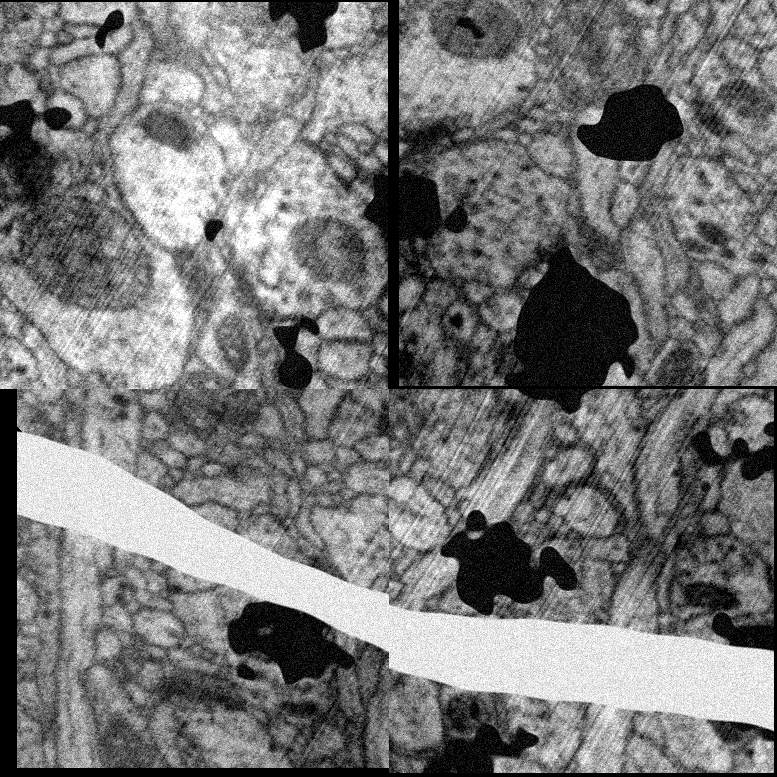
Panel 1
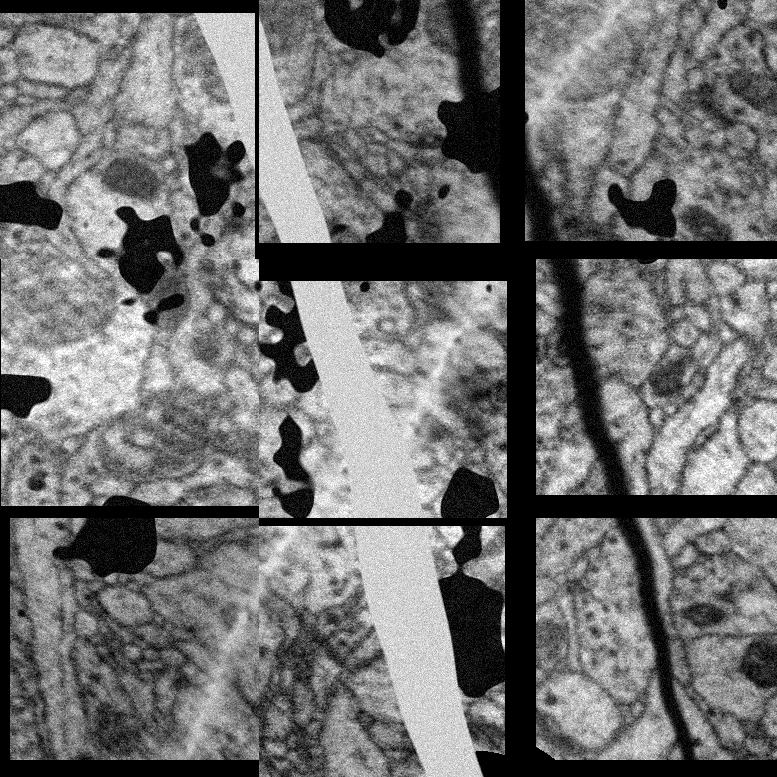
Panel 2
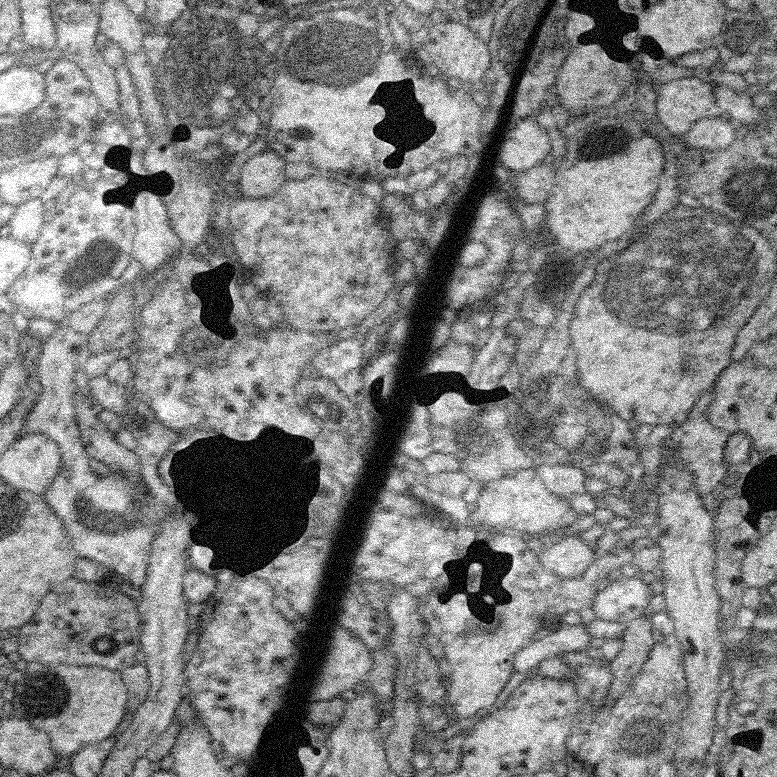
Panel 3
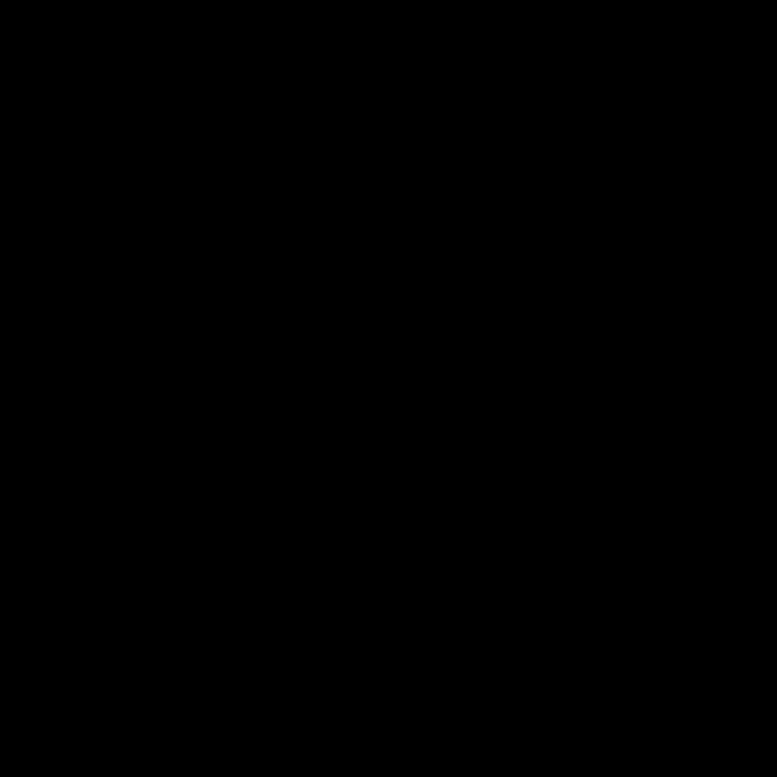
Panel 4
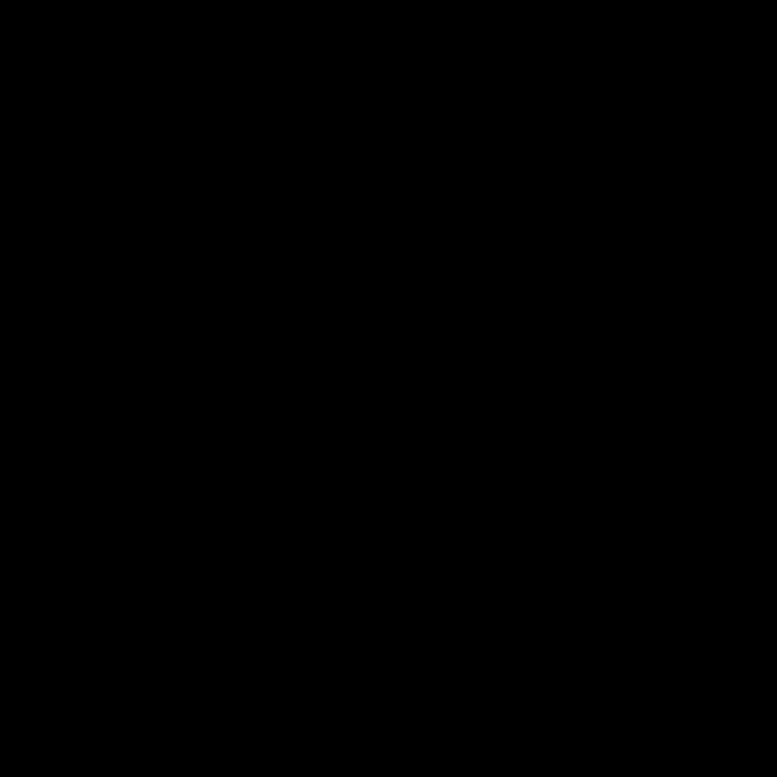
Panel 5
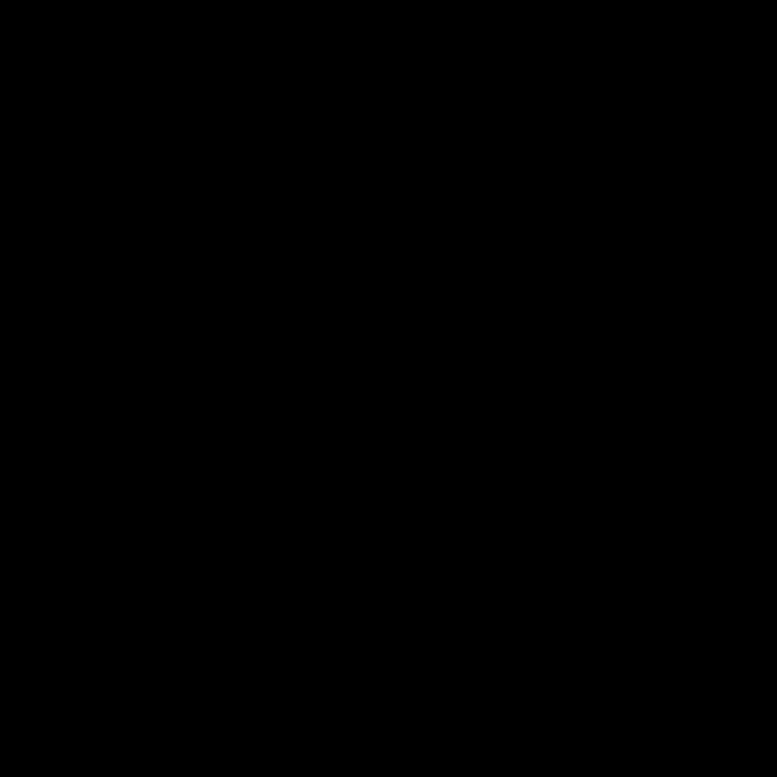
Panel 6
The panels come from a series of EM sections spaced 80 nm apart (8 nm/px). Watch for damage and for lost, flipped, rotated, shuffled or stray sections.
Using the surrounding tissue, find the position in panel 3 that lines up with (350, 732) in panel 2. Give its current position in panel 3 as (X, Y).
(356, 708)

